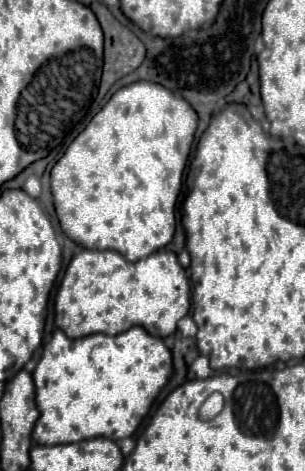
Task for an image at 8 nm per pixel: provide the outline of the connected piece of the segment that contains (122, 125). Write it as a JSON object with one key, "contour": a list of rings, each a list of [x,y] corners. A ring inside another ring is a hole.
{"contour":[[[133,82],[117,90],[51,170],[51,192],[61,230],[89,250],[115,250],[129,262],[165,248],[175,234],[175,204],[197,122],[193,106],[157,82]]]}

